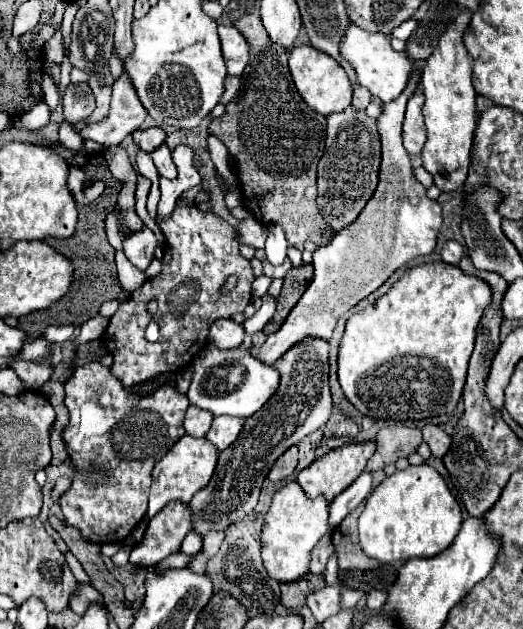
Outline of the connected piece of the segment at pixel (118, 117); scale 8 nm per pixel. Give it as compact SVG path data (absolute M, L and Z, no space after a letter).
M123 70L123 74L113 84L111 108L107 118L103 118L103 122L85 124L79 134L83 138L99 142L101 146L121 144L125 136L141 128L145 118L147 110L143 110L143 104L135 94L135 86L131 86L131 78L127 78L127 70Z

